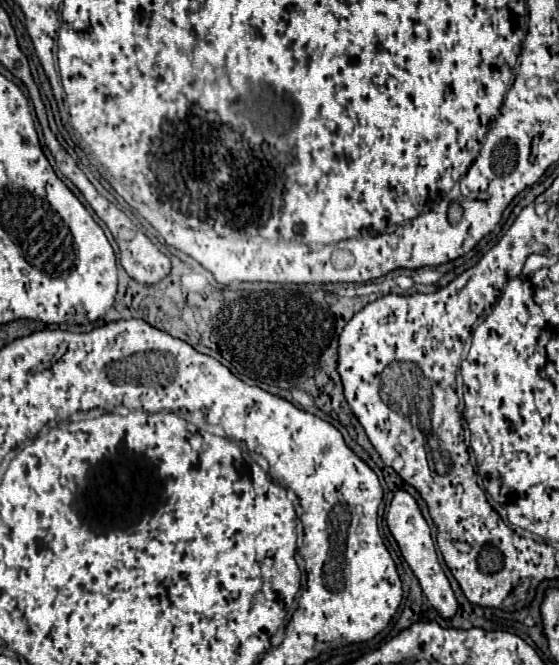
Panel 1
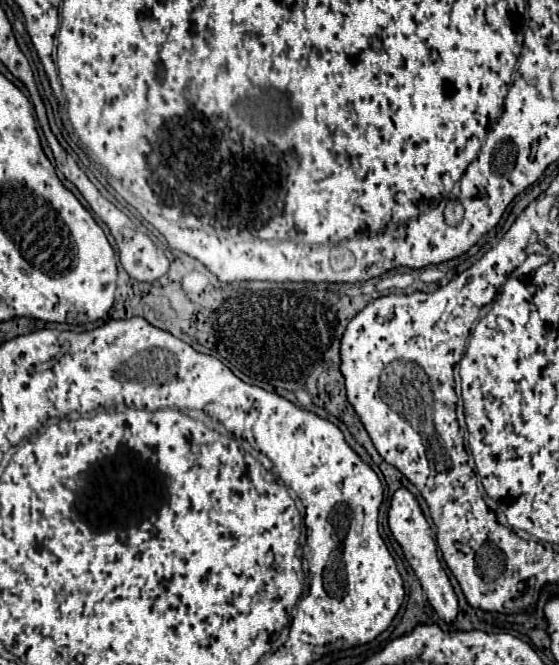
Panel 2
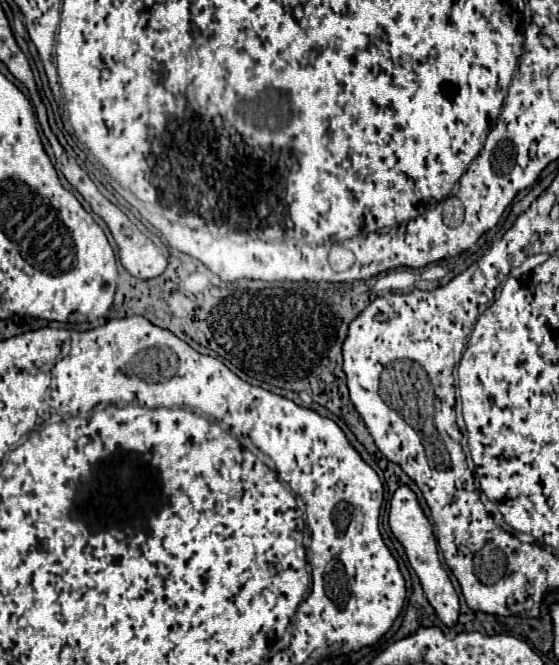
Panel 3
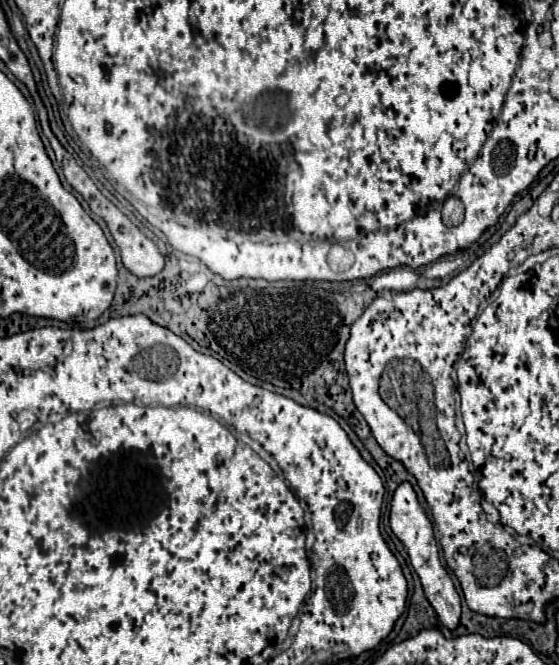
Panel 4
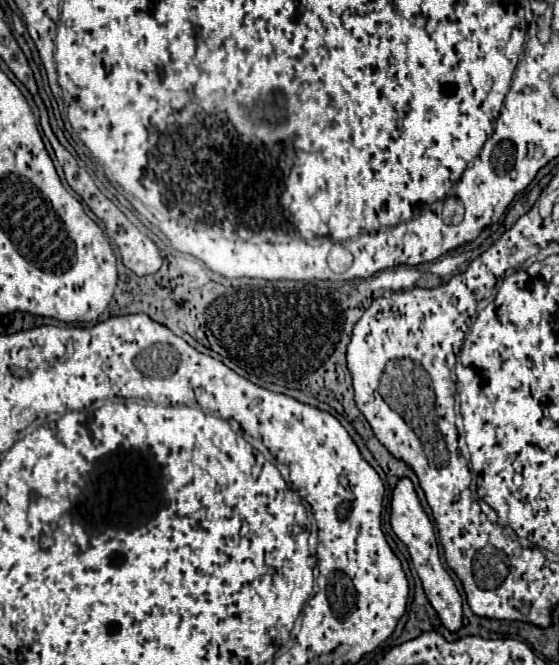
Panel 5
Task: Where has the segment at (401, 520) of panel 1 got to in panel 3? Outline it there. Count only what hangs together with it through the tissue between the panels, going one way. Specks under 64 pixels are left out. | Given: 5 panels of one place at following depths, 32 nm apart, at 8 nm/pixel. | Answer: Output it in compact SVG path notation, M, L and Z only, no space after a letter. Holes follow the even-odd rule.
M402 484L394 496L392 496L392 502L390 502L390 528L394 532L394 536L400 540L400 544L404 546L406 554L408 554L408 560L414 568L414 572L418 574L420 582L422 582L422 588L424 588L424 594L428 598L428 602L432 604L432 608L436 610L438 618L448 626L452 628L456 622L458 622L458 614L460 614L460 602L458 602L458 594L450 582L450 576L448 572L442 568L440 564L440 558L438 558L438 548L436 548L436 540L434 540L434 534L432 534L432 524L428 522L428 518L424 516L420 504L418 504L418 498L416 494L410 490L410 486Z

